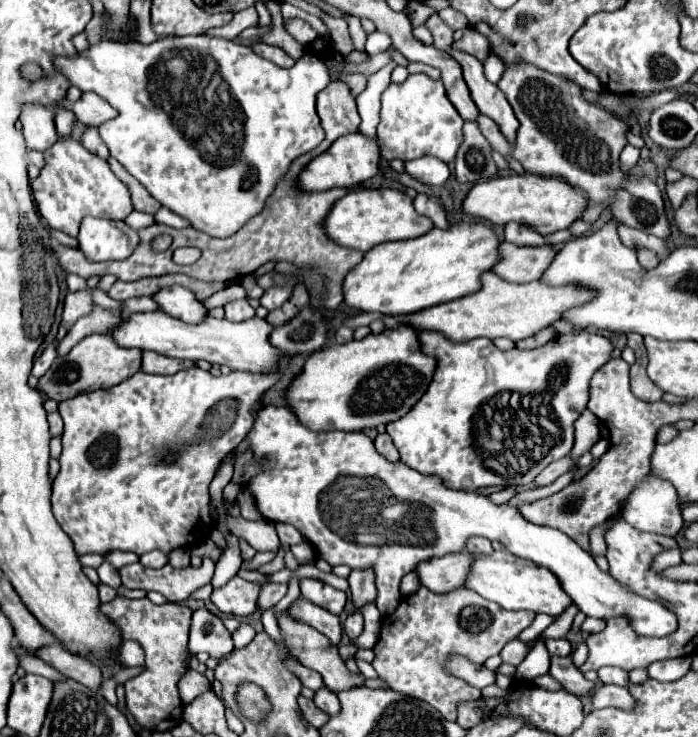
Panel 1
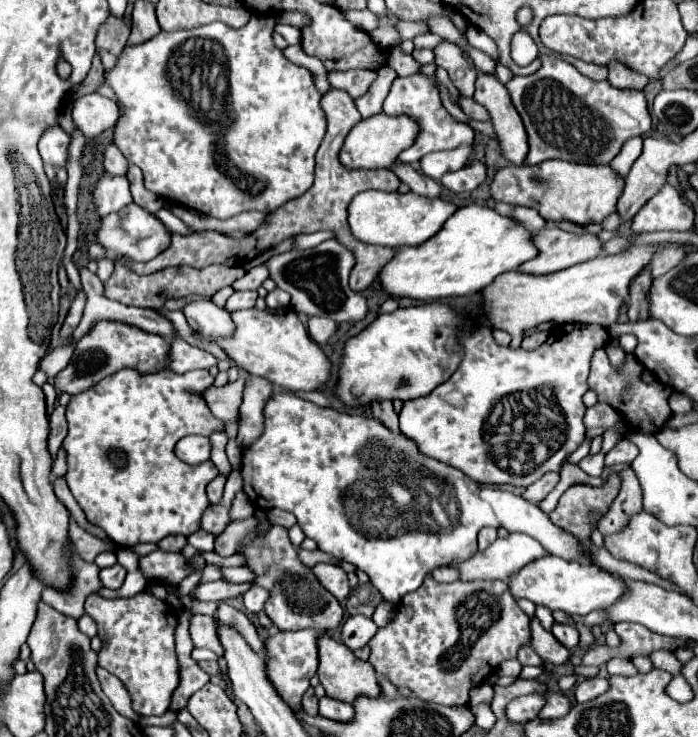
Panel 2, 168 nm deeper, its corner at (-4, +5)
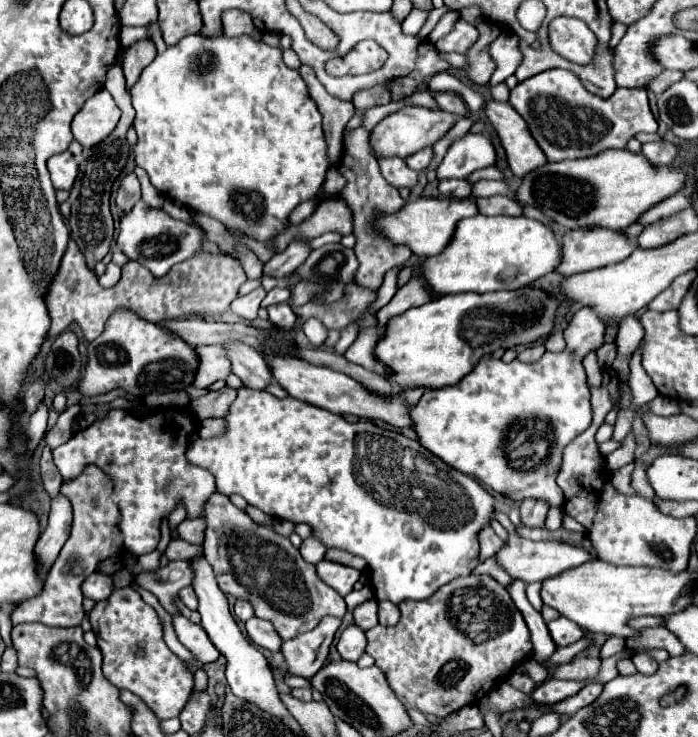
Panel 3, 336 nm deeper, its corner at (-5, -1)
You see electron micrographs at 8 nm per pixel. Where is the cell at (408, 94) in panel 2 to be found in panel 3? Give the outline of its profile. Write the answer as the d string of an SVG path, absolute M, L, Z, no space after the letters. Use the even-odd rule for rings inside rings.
M423 148L421 152L415 152L413 156L405 158L405 162L407 162L407 166L409 166L411 170L419 172L419 170L423 170L423 168L431 162L431 158L433 158L433 150L431 150L431 148Z

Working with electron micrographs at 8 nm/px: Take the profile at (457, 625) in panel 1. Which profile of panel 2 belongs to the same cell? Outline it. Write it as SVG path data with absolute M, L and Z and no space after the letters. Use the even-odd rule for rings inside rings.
M430 574L426 582L398 604L394 620L376 632L370 640L372 654L368 662L378 674L390 678L394 686L408 686L414 696L436 702L442 706L466 706L470 702L470 690L496 672L498 664L508 658L516 658L518 648L530 640L530 618L522 612L516 600L510 596L506 582L452 582L440 584Z

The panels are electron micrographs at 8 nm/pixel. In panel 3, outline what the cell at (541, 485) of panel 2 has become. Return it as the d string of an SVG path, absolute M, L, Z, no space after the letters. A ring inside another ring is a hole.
M525 500L521 502L521 522L527 528L543 528L547 516L547 504L539 500Z

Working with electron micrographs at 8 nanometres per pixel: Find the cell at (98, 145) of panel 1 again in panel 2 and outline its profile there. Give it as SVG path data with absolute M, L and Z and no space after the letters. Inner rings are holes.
M108 144L104 150L102 150L102 158L104 158L104 168L110 172L110 174L120 174L124 176L126 170L128 170L128 160L122 156L122 152L114 146L114 144Z

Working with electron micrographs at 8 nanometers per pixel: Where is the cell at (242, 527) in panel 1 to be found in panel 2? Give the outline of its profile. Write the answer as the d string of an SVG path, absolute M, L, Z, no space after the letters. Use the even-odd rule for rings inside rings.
M272 526L272 530L264 536L264 538L256 538L250 546L246 546L244 550L246 556L246 566L254 570L256 574L256 582L258 586L264 586L266 590L270 590L270 602L266 602L264 612L270 616L270 620L280 628L280 630L304 630L304 628L314 628L314 630L332 630L338 628L344 616L344 608L340 606L340 602L320 586L320 582L316 580L316 576L312 574L312 570L308 570L300 560L298 554L288 554L288 530L284 526Z

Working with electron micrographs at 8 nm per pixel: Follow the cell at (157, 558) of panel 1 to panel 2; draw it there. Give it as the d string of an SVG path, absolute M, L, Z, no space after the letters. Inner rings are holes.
M168 536L168 538L158 542L158 548L164 550L164 552L180 552L184 546L186 546L184 536Z

